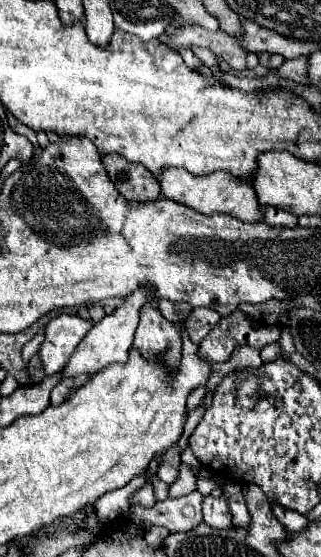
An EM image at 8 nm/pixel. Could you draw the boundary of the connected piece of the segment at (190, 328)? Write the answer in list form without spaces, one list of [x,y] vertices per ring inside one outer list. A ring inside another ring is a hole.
[[[195,308],[189,314],[189,318],[183,322],[185,330],[189,334],[189,340],[193,344],[199,344],[209,334],[209,330],[219,322],[219,318],[221,316],[209,308]]]

